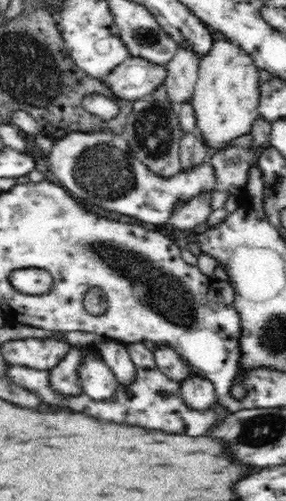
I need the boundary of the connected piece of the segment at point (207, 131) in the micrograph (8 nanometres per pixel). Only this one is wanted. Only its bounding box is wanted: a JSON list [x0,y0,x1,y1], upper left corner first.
[191,35,261,150]

